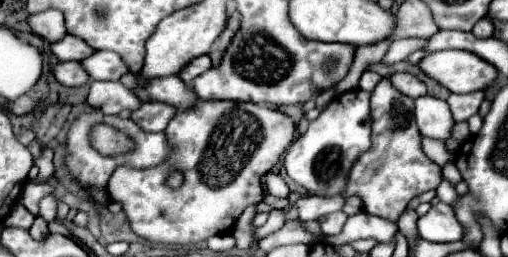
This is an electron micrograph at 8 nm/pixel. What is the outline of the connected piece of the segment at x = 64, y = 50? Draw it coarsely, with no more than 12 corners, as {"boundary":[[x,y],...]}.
{"boundary":[[66,34],[50,44],[58,60],[78,60],[90,56],[80,38]]}

